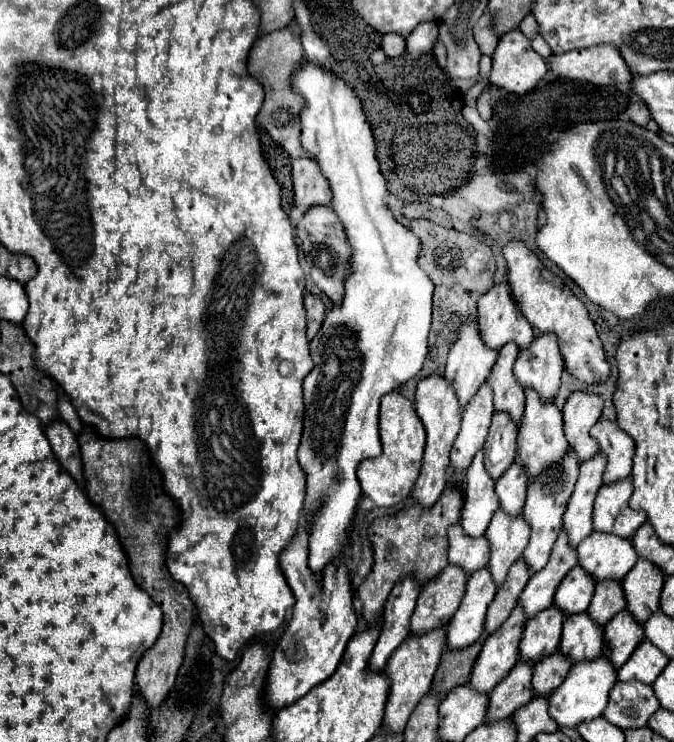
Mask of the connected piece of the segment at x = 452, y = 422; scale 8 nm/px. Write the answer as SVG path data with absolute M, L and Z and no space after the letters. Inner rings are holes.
M429 376L419 382L417 394L415 394L415 410L427 430L427 444L425 444L423 468L417 478L415 488L411 492L411 498L415 504L421 504L421 508L425 508L425 510L431 508L445 490L449 452L453 448L453 442L455 442L459 426L461 426L461 412L457 406L457 396L449 386L451 384L443 376Z

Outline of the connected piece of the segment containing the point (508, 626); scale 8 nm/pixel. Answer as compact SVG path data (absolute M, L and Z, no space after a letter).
M515 606L501 628L487 636L469 676L469 688L475 692L489 694L517 664L517 644L525 628L525 616L521 612L521 606Z

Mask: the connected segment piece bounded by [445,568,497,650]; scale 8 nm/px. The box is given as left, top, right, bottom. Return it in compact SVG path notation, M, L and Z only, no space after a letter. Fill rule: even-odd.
M481 568L469 576L465 596L457 612L445 626L447 628L445 642L449 650L463 650L477 642L477 638L483 634L485 612L495 592L497 586L493 584L487 568Z

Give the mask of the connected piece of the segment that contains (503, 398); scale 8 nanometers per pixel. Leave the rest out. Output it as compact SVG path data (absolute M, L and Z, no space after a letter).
M513 342L503 346L487 380L495 396L495 412L507 412L509 418L513 418L515 426L521 424L521 414L525 404L523 388L515 382L513 376L513 364L517 360L517 354L519 348Z

